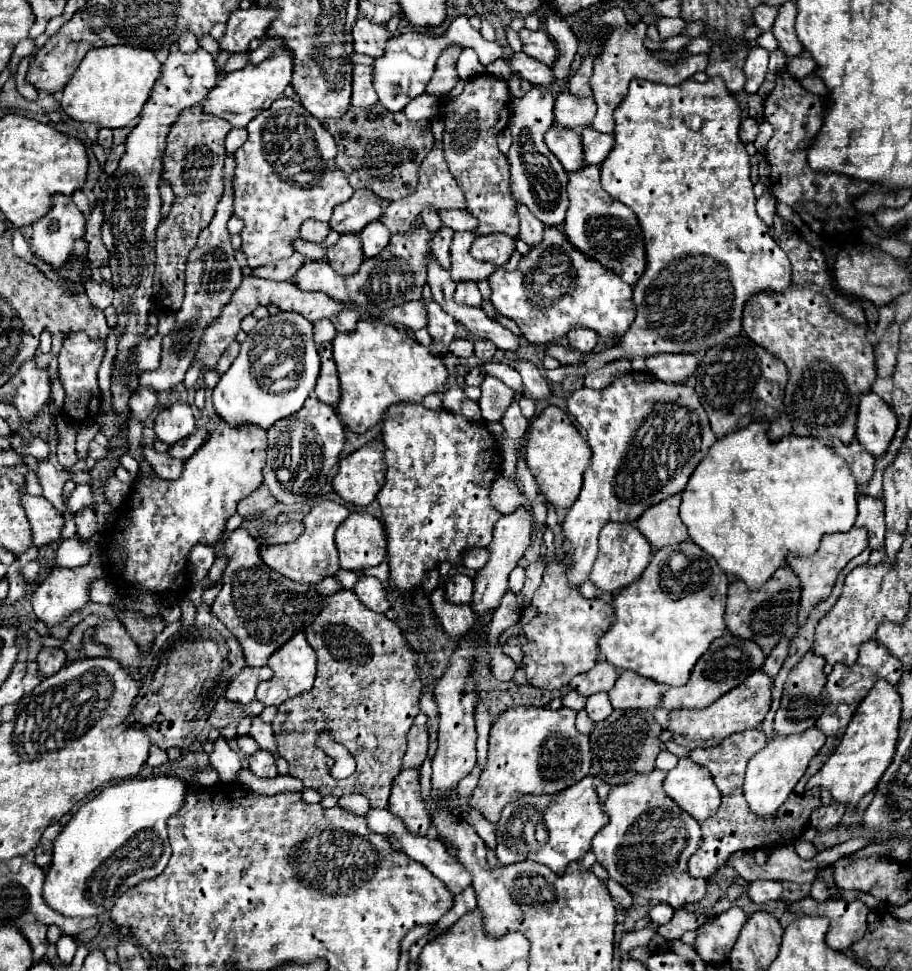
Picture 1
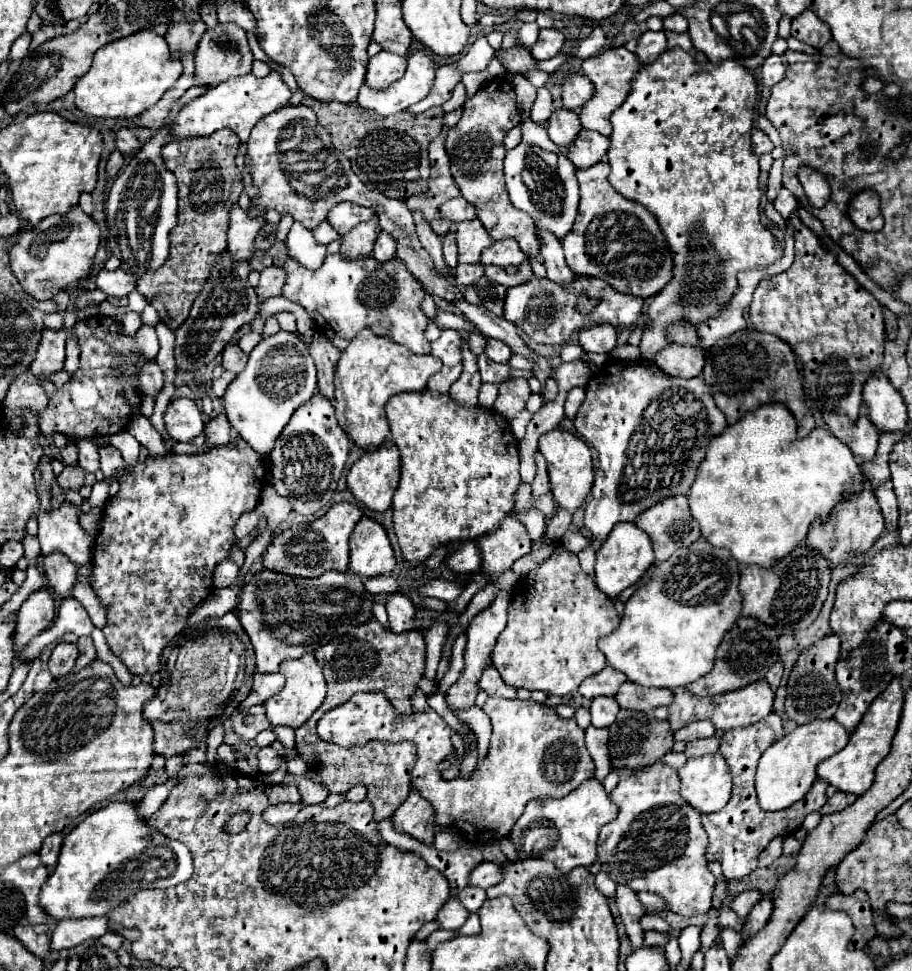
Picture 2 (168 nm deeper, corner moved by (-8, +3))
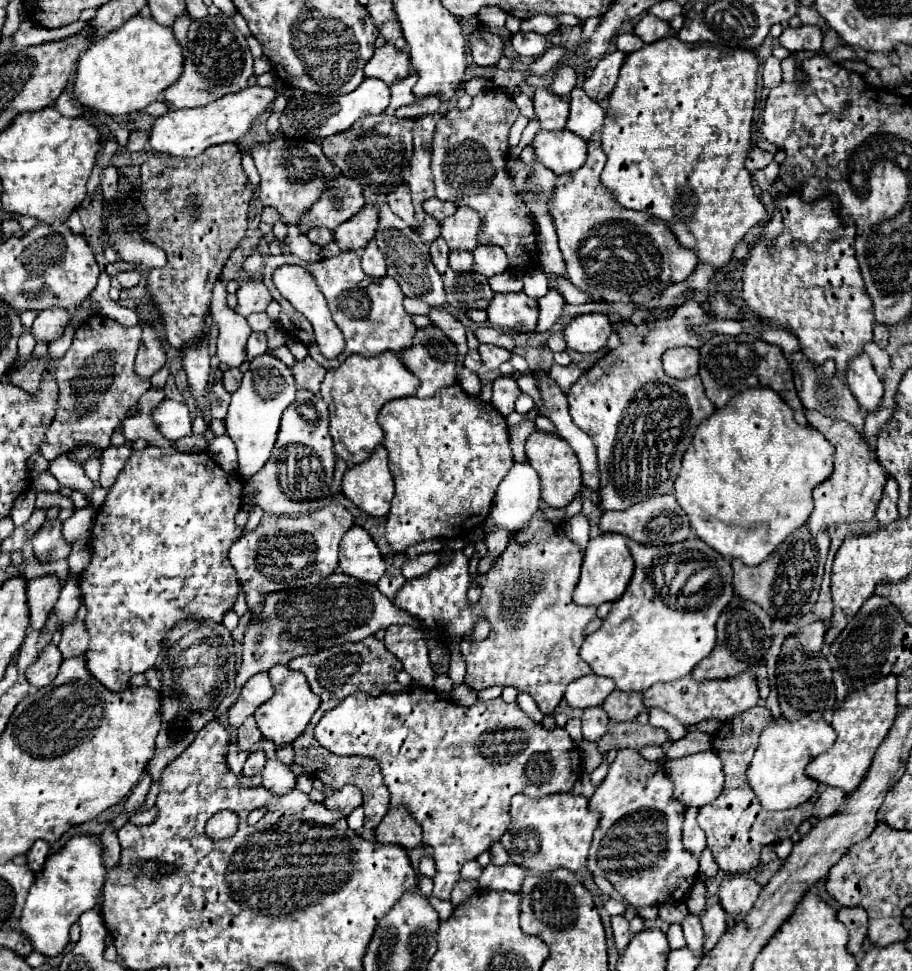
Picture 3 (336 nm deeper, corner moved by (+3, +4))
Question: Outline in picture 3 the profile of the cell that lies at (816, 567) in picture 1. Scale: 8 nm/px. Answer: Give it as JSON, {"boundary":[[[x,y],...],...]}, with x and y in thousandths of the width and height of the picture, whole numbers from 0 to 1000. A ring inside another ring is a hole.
{"boundary":[[[884,423],[886,436],[897,441],[910,455],[917,459],[914,468],[914,486],[910,492],[906,492],[901,498],[893,503],[893,527],[886,536],[886,544],[890,550],[897,550],[899,546],[912,548],[923,538],[952,538],[958,533],[961,517],[967,511],[969,494],[974,492],[974,486],[969,486],[969,480],[963,476],[963,472],[952,461],[952,455],[943,445],[939,445],[932,437],[925,437],[925,433],[908,433],[908,428],[897,423]]]}

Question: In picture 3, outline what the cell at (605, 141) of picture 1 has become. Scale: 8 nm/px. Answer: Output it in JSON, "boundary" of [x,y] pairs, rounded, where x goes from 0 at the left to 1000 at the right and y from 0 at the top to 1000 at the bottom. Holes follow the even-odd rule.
{"boundary":[[[592,134],[583,144],[588,163],[607,179],[629,177],[643,165],[643,144],[621,134]]]}

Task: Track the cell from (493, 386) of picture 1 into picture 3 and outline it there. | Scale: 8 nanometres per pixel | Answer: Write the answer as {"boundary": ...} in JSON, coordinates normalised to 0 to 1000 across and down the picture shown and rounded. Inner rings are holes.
{"boundary":[[[548,387],[542,391],[542,404],[539,404],[539,418],[550,424],[550,428],[557,428],[564,424],[564,414],[570,406],[570,400],[564,389]]]}

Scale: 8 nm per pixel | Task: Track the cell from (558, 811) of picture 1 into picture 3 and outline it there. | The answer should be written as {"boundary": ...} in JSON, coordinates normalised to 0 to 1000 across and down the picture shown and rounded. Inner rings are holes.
{"boundary":[[[621,816],[590,824],[566,818],[559,828],[559,840],[561,849],[548,867],[568,892],[586,898],[605,898],[610,894],[623,894],[625,898],[632,898],[643,892],[656,840],[654,836],[645,836],[645,824],[640,820]]]}

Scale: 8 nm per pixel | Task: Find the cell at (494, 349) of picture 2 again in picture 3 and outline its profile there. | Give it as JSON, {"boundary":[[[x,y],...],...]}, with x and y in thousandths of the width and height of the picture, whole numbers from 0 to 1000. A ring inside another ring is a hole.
{"boundary":[[[526,354],[524,363],[526,363],[526,367],[529,367],[531,377],[537,379],[537,381],[546,379],[550,373],[555,373],[555,371],[561,367],[561,363],[553,360],[553,358],[548,358],[548,356],[539,356],[539,354]]]}

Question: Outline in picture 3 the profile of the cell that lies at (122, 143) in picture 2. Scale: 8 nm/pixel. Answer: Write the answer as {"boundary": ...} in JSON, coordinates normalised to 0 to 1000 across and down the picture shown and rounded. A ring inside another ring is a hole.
{"boundary":[[[145,134],[143,136],[143,146],[140,146],[140,157],[156,157],[162,144],[162,136],[160,134]]]}

